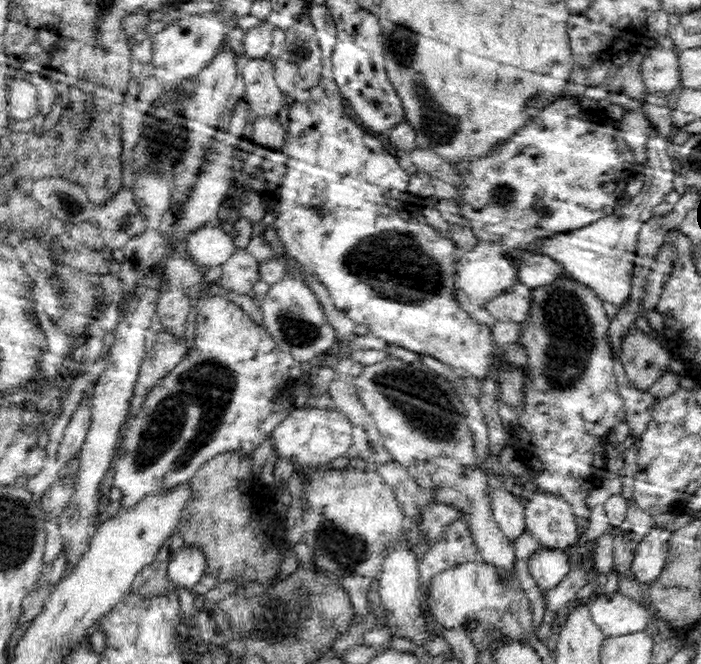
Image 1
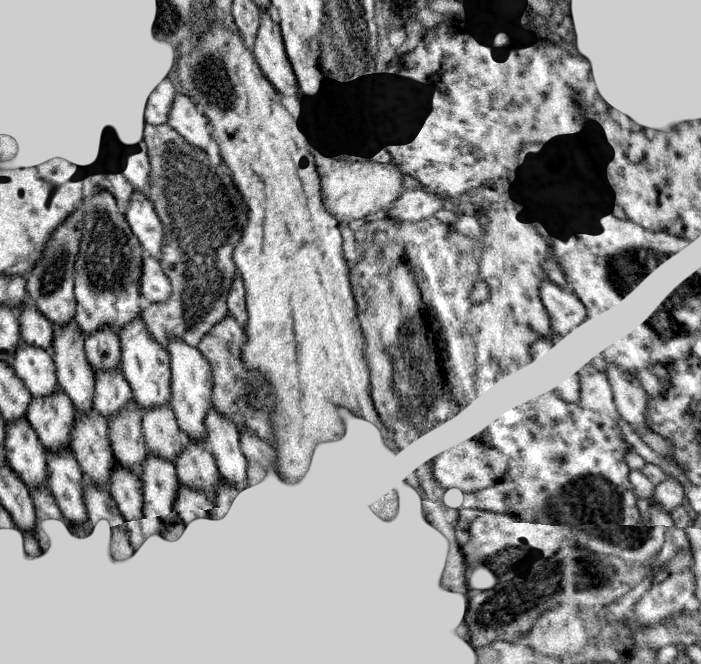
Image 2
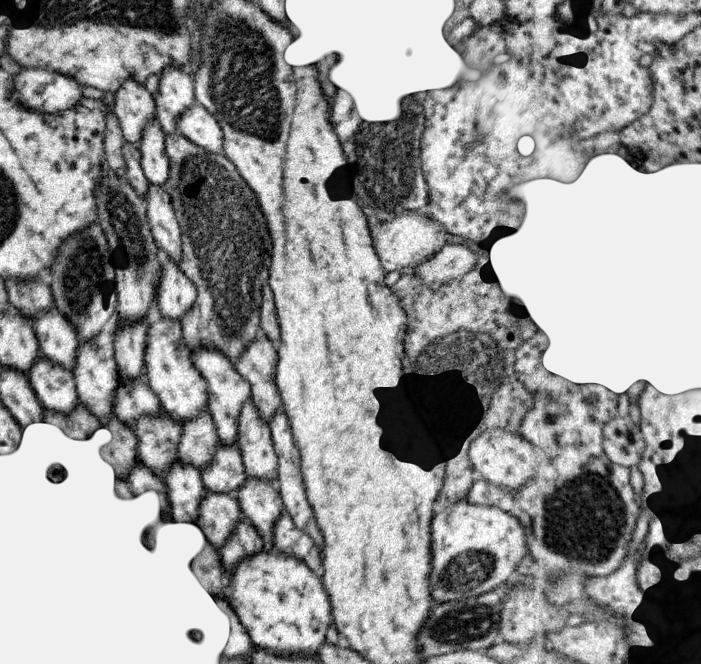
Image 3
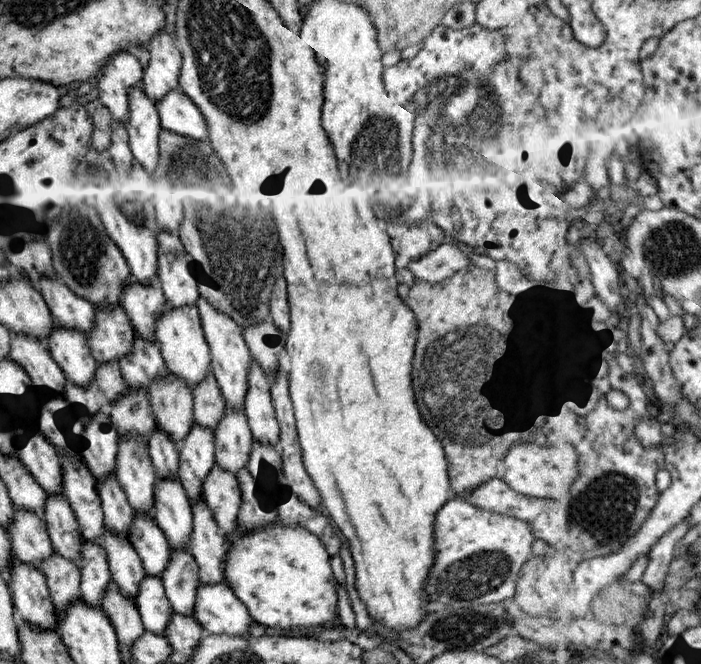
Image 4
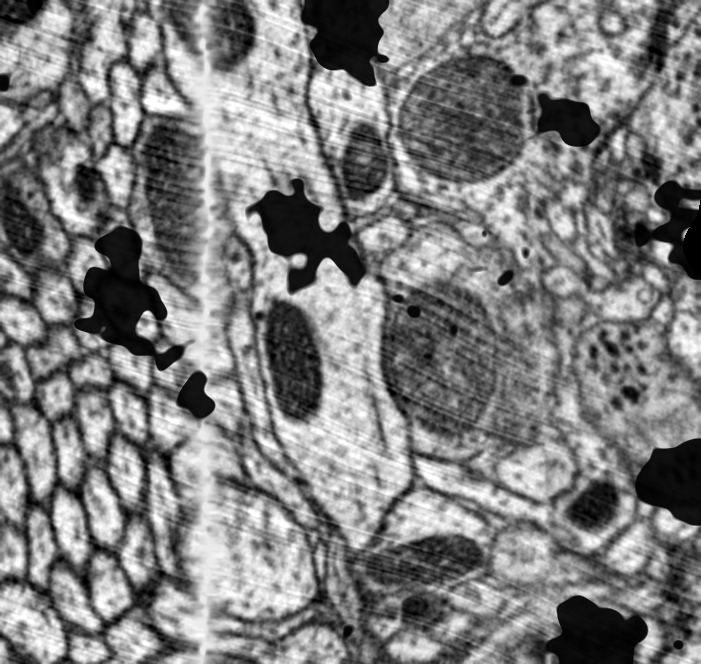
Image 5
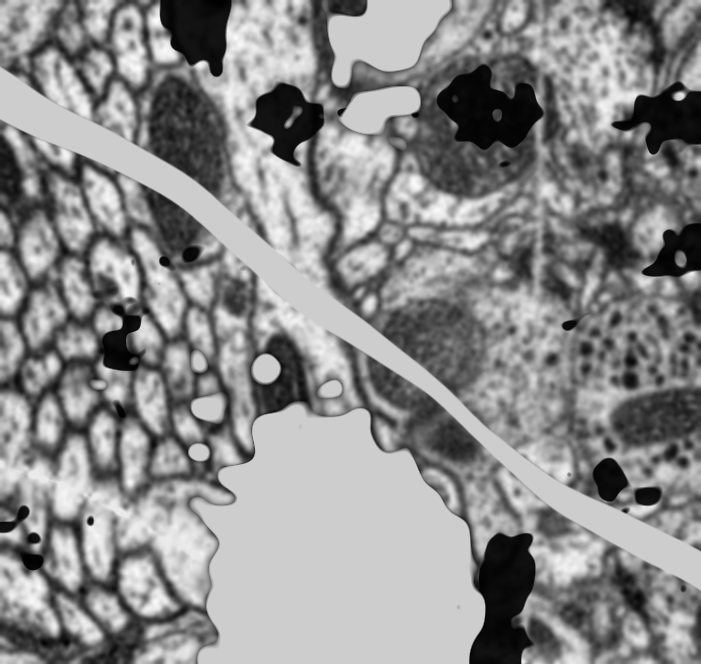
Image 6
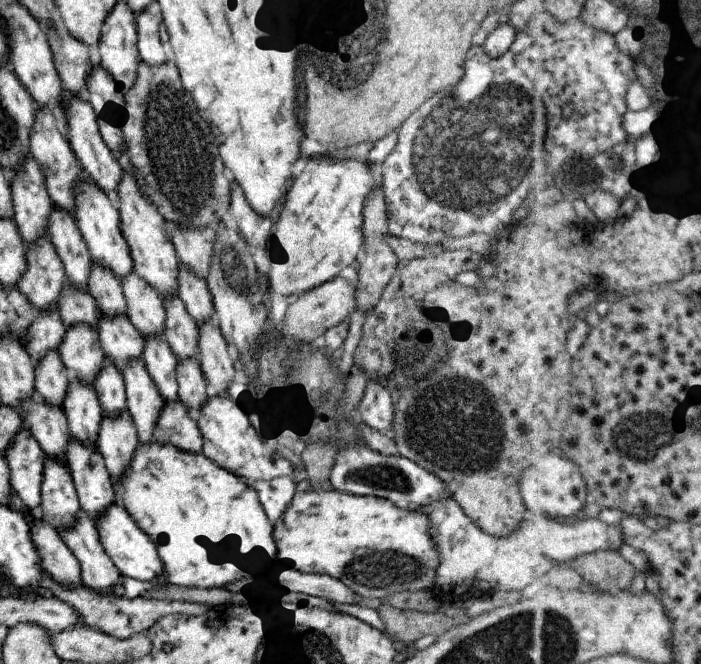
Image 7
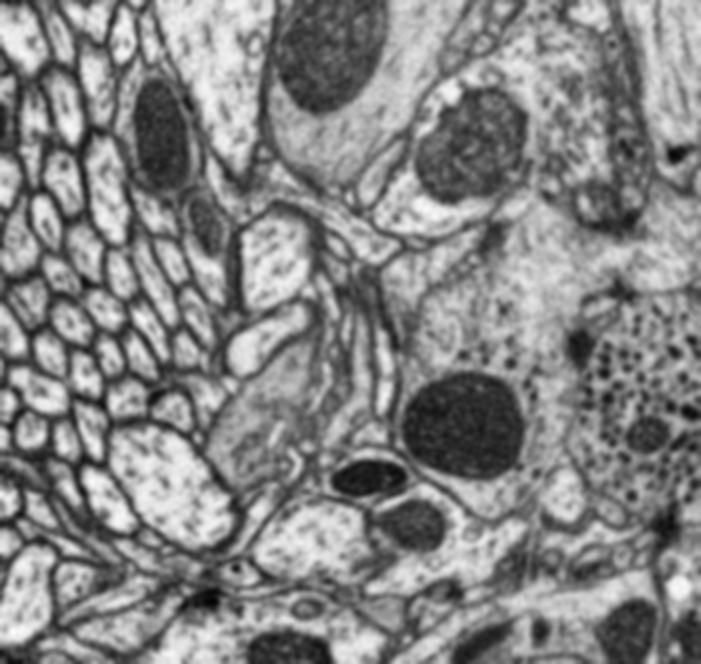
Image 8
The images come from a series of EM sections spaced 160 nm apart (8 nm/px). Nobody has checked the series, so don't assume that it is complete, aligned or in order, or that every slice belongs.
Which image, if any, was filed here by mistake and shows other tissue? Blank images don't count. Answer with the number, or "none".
1

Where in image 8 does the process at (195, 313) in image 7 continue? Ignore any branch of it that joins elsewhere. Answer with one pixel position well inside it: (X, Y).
(167, 251)

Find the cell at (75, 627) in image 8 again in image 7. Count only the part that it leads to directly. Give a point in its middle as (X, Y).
(87, 645)

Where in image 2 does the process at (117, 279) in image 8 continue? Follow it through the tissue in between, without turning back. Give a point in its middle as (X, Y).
(163, 437)

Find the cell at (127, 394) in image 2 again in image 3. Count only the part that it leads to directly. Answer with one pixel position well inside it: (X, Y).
(134, 399)

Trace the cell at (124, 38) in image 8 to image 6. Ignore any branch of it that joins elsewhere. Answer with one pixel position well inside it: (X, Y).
(128, 43)

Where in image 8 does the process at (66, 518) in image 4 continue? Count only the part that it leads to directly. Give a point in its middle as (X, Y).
(2, 404)

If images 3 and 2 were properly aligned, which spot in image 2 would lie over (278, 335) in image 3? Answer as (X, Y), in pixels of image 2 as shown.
(238, 306)

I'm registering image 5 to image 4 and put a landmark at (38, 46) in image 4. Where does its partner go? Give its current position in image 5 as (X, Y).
(29, 50)

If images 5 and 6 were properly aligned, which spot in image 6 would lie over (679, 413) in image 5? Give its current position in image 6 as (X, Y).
(676, 402)

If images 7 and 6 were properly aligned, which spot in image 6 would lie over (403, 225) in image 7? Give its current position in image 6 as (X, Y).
(407, 207)

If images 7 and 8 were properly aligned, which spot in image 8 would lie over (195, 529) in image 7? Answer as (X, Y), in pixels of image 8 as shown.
(192, 520)

